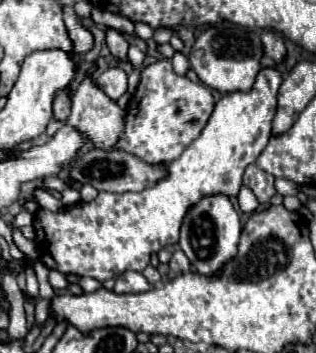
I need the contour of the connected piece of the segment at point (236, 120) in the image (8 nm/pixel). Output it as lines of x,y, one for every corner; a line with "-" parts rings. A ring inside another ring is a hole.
263,68
257,74
253,90
225,94
215,104
201,134
177,160
169,162
169,174
159,180
157,186
125,194
99,192
93,202
79,202
55,214
43,208
37,210
33,228
45,266
63,274
91,276
101,282
127,270
143,272
151,252
177,244
181,218
185,218
185,210
189,210
193,202
199,202
205,194
237,196
245,168
257,160
271,138
271,120
277,108
279,86
279,70

